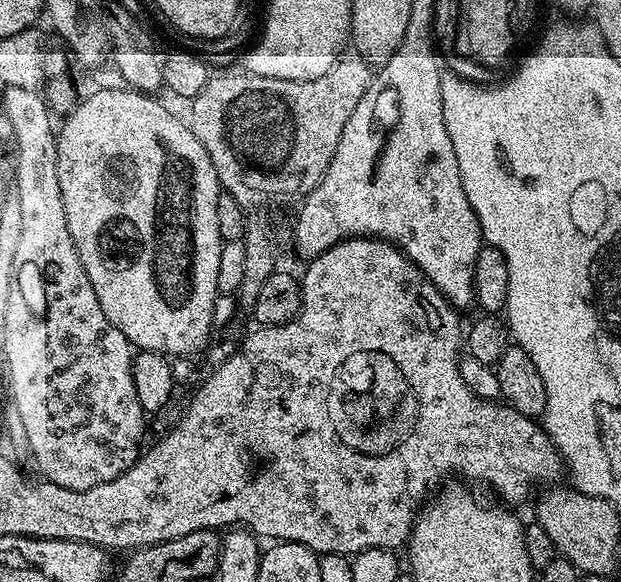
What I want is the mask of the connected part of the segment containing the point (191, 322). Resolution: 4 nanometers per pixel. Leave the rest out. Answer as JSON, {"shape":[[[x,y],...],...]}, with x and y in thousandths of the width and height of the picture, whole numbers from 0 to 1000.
{"shape":[[[161,153],[142,168],[130,172],[121,187],[101,203],[103,216],[95,216],[90,232],[90,265],[93,266],[93,321],[100,328],[100,356],[106,363],[106,390],[113,390],[113,411],[119,411],[119,424],[132,445],[132,459],[138,459],[138,473],[145,479],[145,493],[151,493],[151,507],[158,507],[158,521],[164,534],[171,534],[171,548],[203,576],[203,582],[221,601],[240,607],[262,607],[272,615],[316,610],[320,600],[333,601],[335,577],[345,570],[341,543],[345,521],[354,503],[351,493],[351,445],[357,419],[351,387],[351,342],[357,330],[354,309],[345,294],[345,280],[338,280],[338,266],[332,266],[332,253],[319,246],[308,213],[290,201],[282,201],[250,165],[221,160],[216,153]]]}

